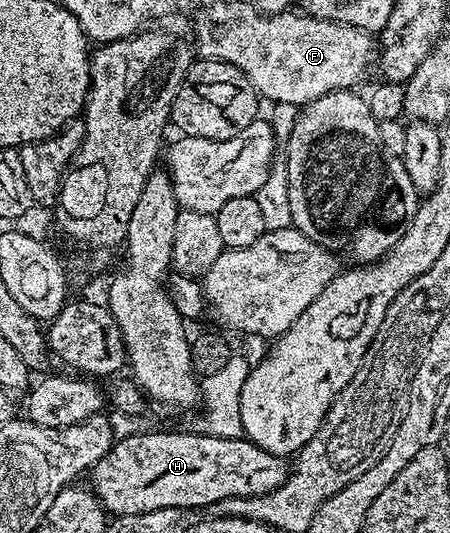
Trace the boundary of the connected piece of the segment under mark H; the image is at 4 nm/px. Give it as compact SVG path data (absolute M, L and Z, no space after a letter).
M196 430L196 432L134 432L131 436L115 439L114 446L108 454L104 454L104 458L100 458L100 462L96 462L92 469L92 477L94 476L94 484L92 483L92 491L98 497L98 501L102 503L107 513L114 516L131 516L132 514L144 514L152 510L164 510L165 508L176 508L179 510L187 510L186 508L202 508L209 509L210 505L220 502L224 498L240 498L241 496L263 496L272 490L276 490L281 484L289 478L292 468L285 456L273 456L268 454L268 450L260 450L260 446L256 446L248 439L241 438L233 440L232 438L218 438L207 436L204 431Z

